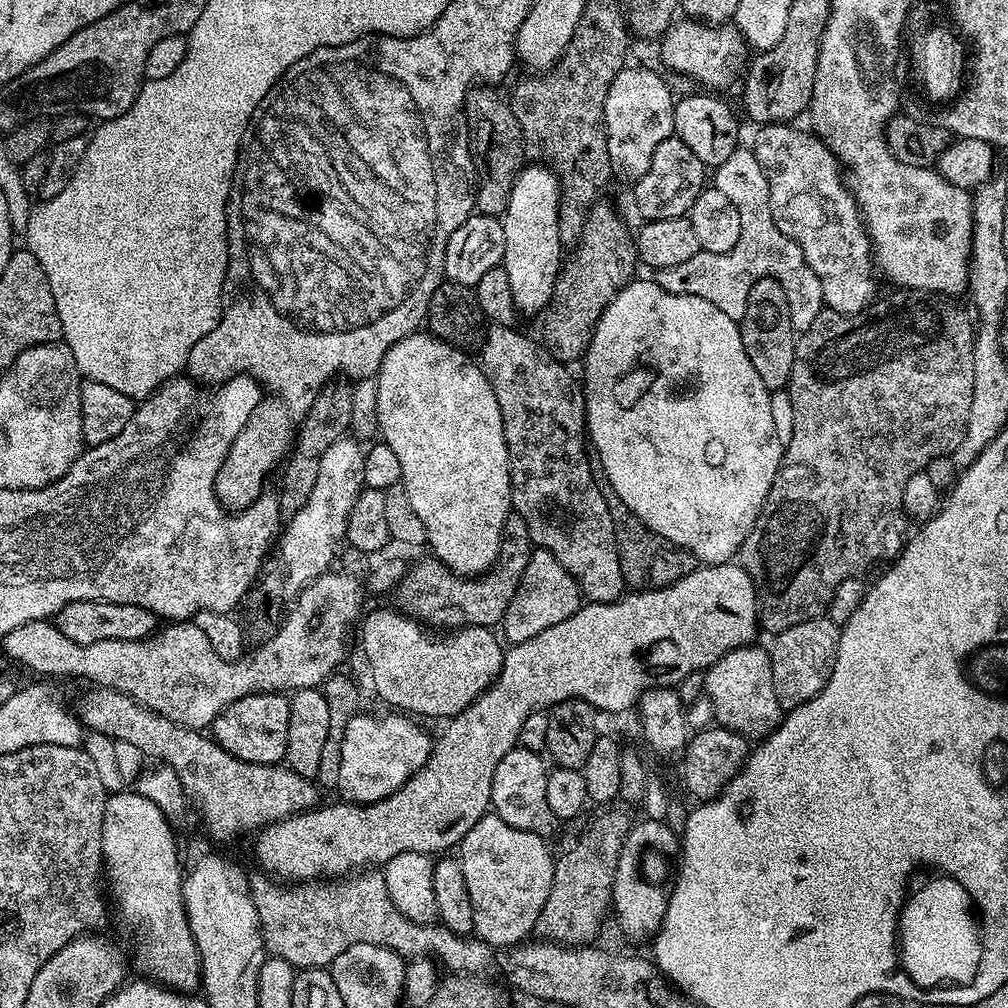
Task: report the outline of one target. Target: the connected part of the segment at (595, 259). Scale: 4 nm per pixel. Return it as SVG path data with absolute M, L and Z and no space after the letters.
M604 202L597 203L588 216L580 243L571 249L572 256L563 261L554 286L552 300L539 321L542 343L555 360L579 361L592 341L592 332L606 306L633 279L632 271L638 268L638 257L633 237L628 236L622 221Z

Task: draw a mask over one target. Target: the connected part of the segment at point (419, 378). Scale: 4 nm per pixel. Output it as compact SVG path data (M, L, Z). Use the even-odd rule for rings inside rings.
M417 330L406 338L394 342L394 346L386 350L374 379L378 390L376 398L378 436L383 444L390 446L390 450L394 450L394 454L398 457L398 466L402 466L400 483L406 490L406 498L410 498L410 502L414 505L418 518L422 518L422 526L426 526L427 547L432 548L431 555L435 559L442 561L457 576L471 578L488 571L496 563L500 553L504 523L508 513L512 511L512 479L508 469L508 447L502 430L502 410L498 410L498 398L494 398L494 390L486 374L480 369L479 363L473 357L471 360L468 354L467 351L457 348L455 344L447 344L445 340L439 340L427 330Z

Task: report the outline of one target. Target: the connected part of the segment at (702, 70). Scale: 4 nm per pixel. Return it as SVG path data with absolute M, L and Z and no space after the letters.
M680 18L663 35L658 45L660 45L660 56L670 71L677 72L680 76L689 76L694 83L701 84L704 87L701 89L704 90L720 90L716 88L726 87L736 75L738 75L737 77L741 75L746 64L746 59L744 60L744 52L746 53L744 36L731 23L705 26L691 18Z

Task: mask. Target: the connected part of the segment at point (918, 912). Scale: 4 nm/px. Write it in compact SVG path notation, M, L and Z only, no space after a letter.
M934 876L909 895L897 921L898 958L913 984L923 988L968 985L977 976L981 962L981 935L970 910L971 896L952 877Z

